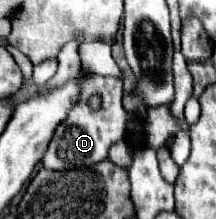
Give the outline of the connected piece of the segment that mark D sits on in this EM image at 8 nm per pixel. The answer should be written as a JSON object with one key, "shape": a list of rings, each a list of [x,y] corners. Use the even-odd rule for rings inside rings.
{"shape":[[[86,74],[80,80],[80,100],[70,108],[68,118],[58,124],[48,150],[44,152],[42,164],[46,170],[72,170],[92,166],[108,156],[108,148],[112,142],[122,140],[126,134],[126,110],[122,108],[122,80],[114,76]],[[92,94],[102,96],[102,108],[92,112],[88,108],[88,98]]]}

